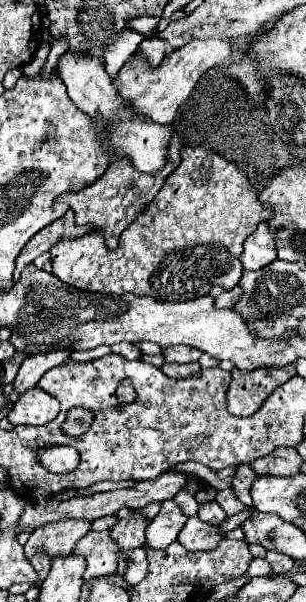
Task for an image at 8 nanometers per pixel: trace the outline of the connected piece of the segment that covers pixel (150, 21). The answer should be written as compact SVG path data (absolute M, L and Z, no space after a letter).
M140 16L140 18L130 20L130 28L136 30L136 32L140 32L140 34L144 34L144 36L154 34L156 28L158 28L158 24L160 24L160 18L156 18L156 16L150 16L150 18L142 18Z

